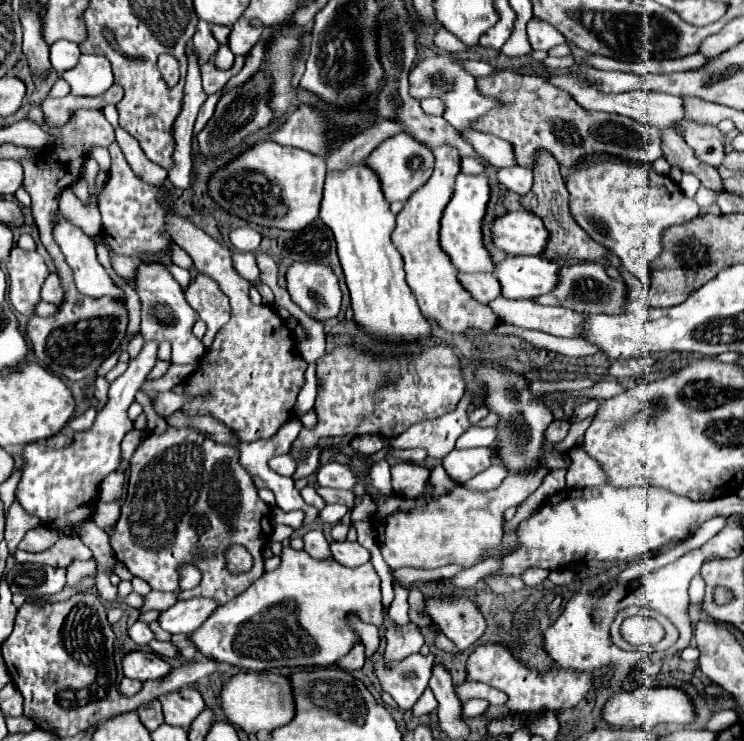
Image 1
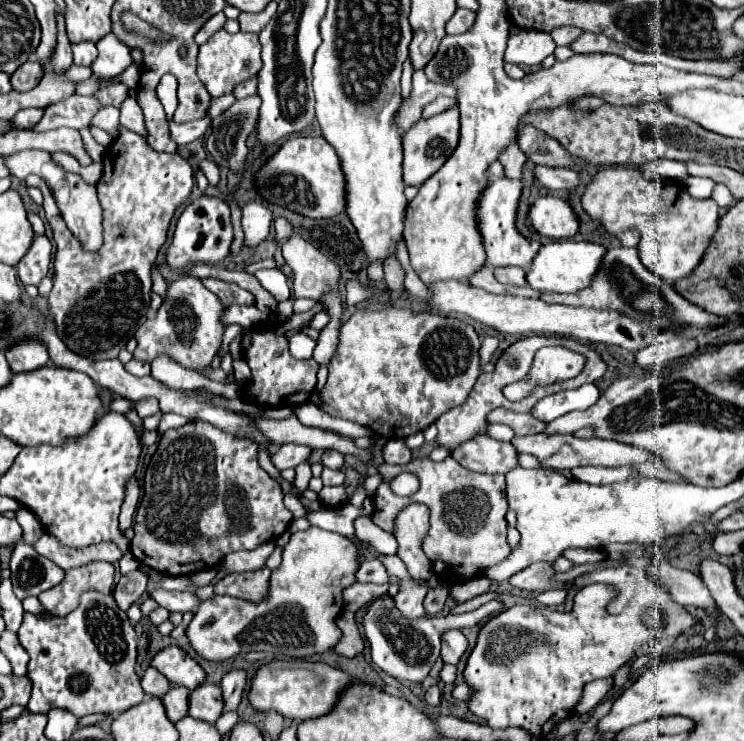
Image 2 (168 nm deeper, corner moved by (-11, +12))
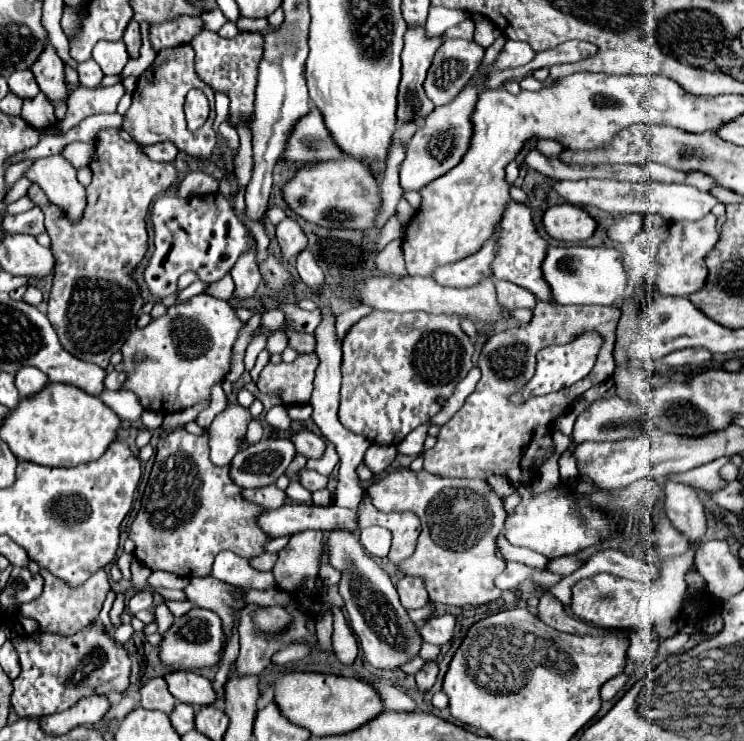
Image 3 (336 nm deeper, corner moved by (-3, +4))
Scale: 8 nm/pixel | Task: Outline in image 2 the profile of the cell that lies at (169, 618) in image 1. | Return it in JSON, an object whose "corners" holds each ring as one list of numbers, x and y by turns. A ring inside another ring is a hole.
{"corners":[[164,588,152,590,150,598,156,600,160,606,164,606,168,612,188,612,200,604,198,596,194,596,190,592,172,592,172,590,164,590]]}

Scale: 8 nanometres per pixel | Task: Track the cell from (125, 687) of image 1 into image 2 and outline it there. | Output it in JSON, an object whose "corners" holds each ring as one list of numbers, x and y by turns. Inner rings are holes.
{"corners":[[148,668,142,676,142,688,148,696,154,698,162,698,168,690,170,690,170,682,166,676,162,676,160,672,156,672,156,668]]}

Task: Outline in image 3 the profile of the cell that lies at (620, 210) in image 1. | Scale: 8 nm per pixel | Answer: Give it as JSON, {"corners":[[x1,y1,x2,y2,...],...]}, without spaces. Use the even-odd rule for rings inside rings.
{"corners":[[710,212,702,220,690,222,690,220,680,220,670,224,666,240,660,244,654,264,656,264,656,288,664,296,690,296,692,292,700,290,704,286,704,280,708,276,704,256,714,248,718,242,718,232,716,232,716,216]]}

